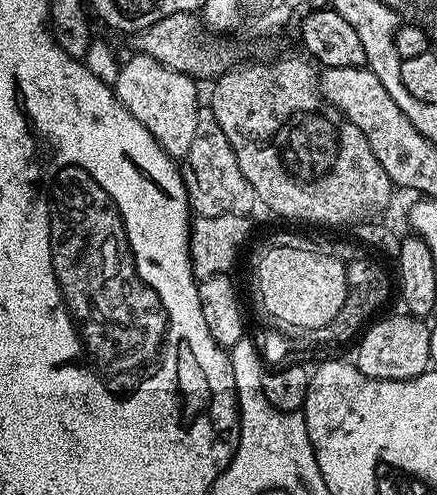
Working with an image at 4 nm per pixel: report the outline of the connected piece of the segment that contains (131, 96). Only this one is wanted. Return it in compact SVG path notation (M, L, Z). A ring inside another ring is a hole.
M137 52L134 58L121 62L121 71L115 83L115 93L127 112L155 136L155 140L174 160L184 159L191 140L195 140L197 123L197 86L198 83L189 75L171 70L151 56Z

